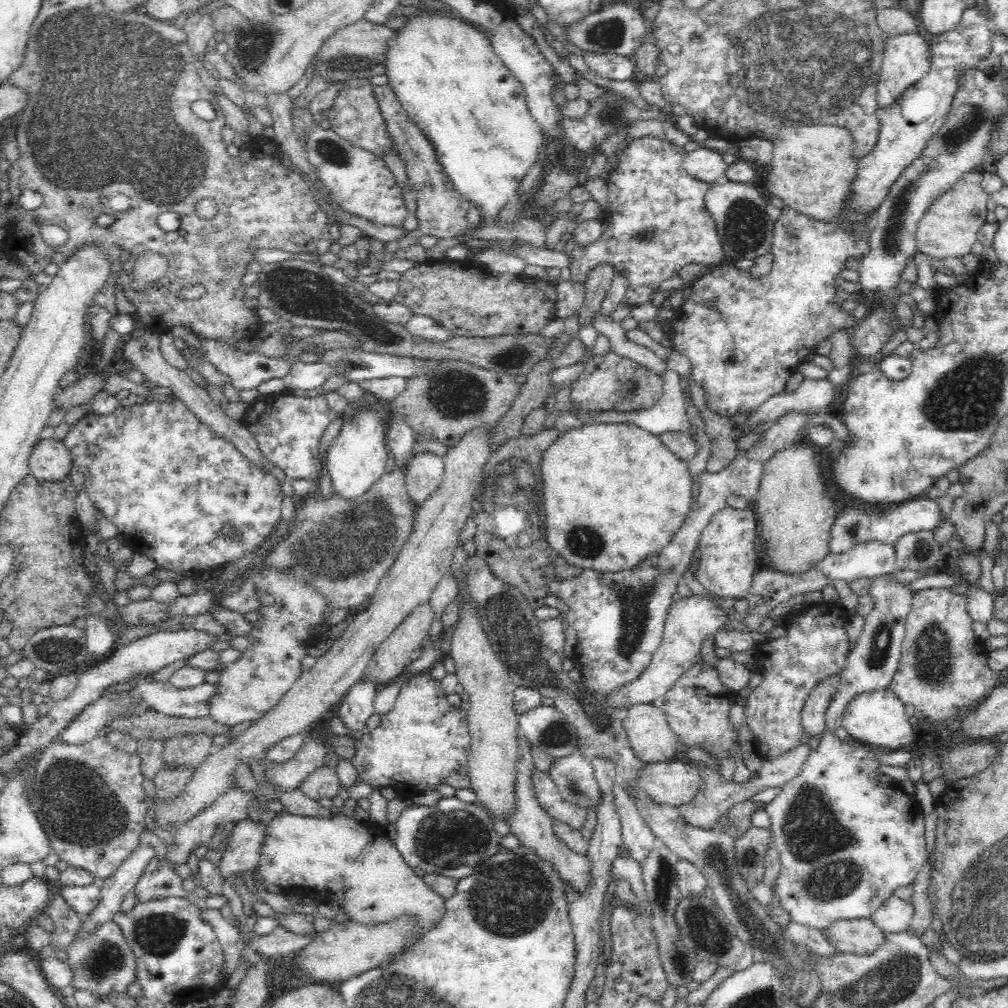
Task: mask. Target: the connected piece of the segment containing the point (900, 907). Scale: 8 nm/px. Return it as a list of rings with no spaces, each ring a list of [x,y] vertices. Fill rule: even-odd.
[[[894,894],[869,917],[884,933],[895,933],[909,928],[914,913],[915,908],[910,900],[901,900]]]

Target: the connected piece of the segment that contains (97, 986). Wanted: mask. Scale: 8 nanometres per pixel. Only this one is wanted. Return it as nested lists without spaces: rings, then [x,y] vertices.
[[[106,921],[99,927],[96,927],[89,935],[73,939],[71,943],[64,949],[67,954],[65,963],[70,967],[73,974],[71,985],[76,988],[82,988],[90,994],[100,994],[105,996],[108,994],[126,994],[127,988],[136,980],[136,961],[132,949],[129,947],[123,936],[121,928],[114,921]]]

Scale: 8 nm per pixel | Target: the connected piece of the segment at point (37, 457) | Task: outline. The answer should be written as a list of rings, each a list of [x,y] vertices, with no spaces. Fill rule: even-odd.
[[[38,440],[28,456],[29,474],[46,482],[62,482],[72,470],[71,452],[61,440]]]

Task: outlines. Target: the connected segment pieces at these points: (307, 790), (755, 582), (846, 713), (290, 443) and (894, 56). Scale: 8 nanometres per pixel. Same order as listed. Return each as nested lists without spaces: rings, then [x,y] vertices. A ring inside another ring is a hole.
[[[325,765],[306,776],[299,789],[306,798],[320,800],[338,795],[340,784],[337,771]]]
[[[764,568],[753,576],[748,594],[745,596],[746,602],[748,602],[747,610],[749,614],[742,623],[748,626],[750,630],[748,632],[759,632],[759,627],[768,618],[769,611],[778,606],[778,604],[787,601],[795,594],[806,595],[807,592],[812,592],[814,595],[817,595],[824,586],[828,586],[830,583],[828,576],[822,575],[820,569],[812,568],[806,572],[798,572],[798,574],[786,574],[785,572]]]
[[[888,689],[877,692],[866,692],[851,699],[850,704],[843,711],[841,726],[849,734],[849,740],[867,745],[879,751],[896,751],[909,749],[914,742],[914,731],[908,723],[908,716],[904,711],[904,702]]]
[[[280,392],[275,396],[261,395],[246,409],[242,419],[244,426],[257,440],[263,456],[281,468],[286,476],[292,478],[312,479],[318,476],[316,469],[318,444],[328,425],[338,415],[328,407],[324,392],[313,397],[293,395],[292,392]]]
[[[922,32],[889,36],[883,46],[876,101],[878,109],[889,107],[909,86],[918,82],[930,68],[928,36]]]

